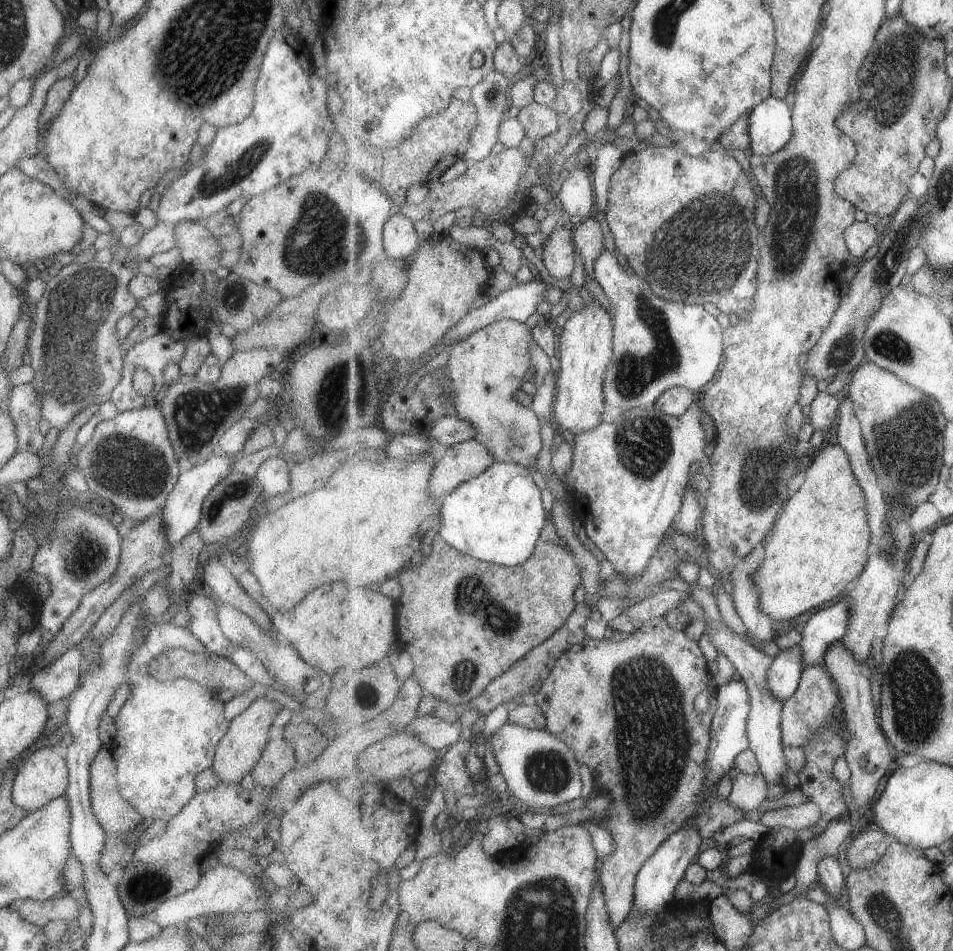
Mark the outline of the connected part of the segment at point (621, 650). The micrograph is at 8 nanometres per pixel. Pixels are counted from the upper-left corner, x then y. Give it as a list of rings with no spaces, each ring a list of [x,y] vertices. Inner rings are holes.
[[[661,616],[649,619],[639,627],[637,632],[634,632],[622,641],[616,642],[606,635],[602,639],[587,637],[581,644],[573,645],[573,648],[570,648],[566,653],[563,653],[563,656],[559,657],[559,660],[556,662],[556,667],[551,670],[549,676],[545,678],[543,686],[532,697],[532,701],[537,702],[545,713],[547,719],[546,730],[553,734],[553,736],[564,740],[574,750],[575,756],[581,764],[581,768],[584,770],[589,768],[593,773],[595,778],[594,793],[601,794],[601,796],[612,801],[604,813],[604,817],[606,818],[605,829],[615,839],[615,850],[613,854],[600,857],[600,878],[604,884],[606,905],[615,932],[622,926],[622,922],[632,913],[632,909],[634,908],[639,871],[642,870],[646,860],[662,846],[662,842],[665,842],[669,836],[677,832],[685,823],[695,821],[700,833],[711,844],[713,843],[714,836],[725,827],[747,819],[746,812],[733,806],[728,801],[728,798],[724,800],[717,798],[717,794],[715,794],[716,786],[711,789],[706,788],[707,775],[710,772],[710,769],[707,768],[707,755],[709,755],[711,742],[710,730],[712,729],[712,722],[718,707],[718,687],[719,685],[709,672],[709,666],[707,666],[707,660],[705,660],[705,654],[703,654],[699,642],[687,636],[685,629],[677,630],[671,628],[667,624],[665,617]],[[701,692],[707,692],[709,694],[709,709],[703,714],[699,714],[695,710],[695,700],[697,700],[697,696]]]

